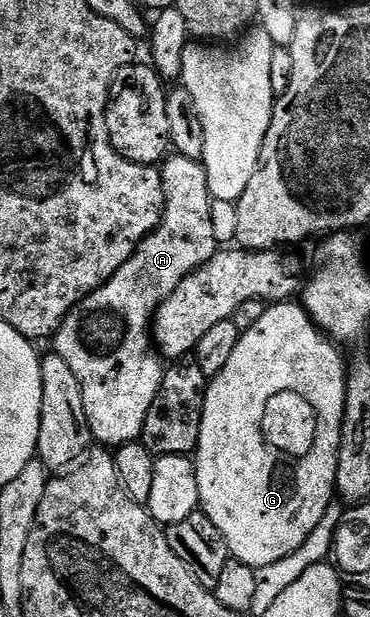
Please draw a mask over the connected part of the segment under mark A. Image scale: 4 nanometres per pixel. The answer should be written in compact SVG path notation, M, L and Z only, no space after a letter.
M173 154L164 161L161 177L166 199L161 225L133 251L130 260L119 266L119 270L106 284L96 288L90 296L83 297L73 307L55 333L56 355L61 356L67 366L71 366L83 390L83 410L87 410L89 435L98 445L113 450L122 444L140 441L147 410L151 410L151 402L155 402L155 394L161 385L163 364L151 339L154 312L179 286L179 282L183 282L183 278L187 278L195 269L202 268L219 250L217 232L213 229L215 204L209 195L204 164L200 160Z

